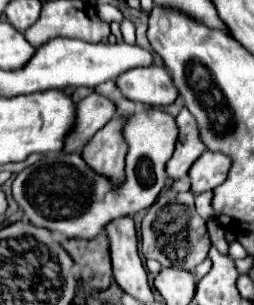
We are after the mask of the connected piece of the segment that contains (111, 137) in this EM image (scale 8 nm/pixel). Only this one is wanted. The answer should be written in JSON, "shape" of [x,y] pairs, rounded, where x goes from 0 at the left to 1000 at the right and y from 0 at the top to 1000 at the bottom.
{"shape":[[[449,384],[417,416],[402,416],[323,489],[331,528],[402,574],[425,574],[449,600],[488,587],[488,521],[504,502],[504,475],[488,462],[488,410],[496,384]]]}

